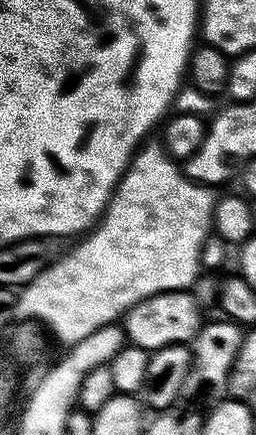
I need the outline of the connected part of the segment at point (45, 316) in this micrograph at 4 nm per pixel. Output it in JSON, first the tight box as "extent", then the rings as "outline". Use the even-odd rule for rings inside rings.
{"extent":[19,146,214,345],"outline":[[[141,146],[134,166],[118,184],[119,194],[132,191],[132,196],[117,198],[116,208],[114,203],[99,226],[84,237],[89,239],[81,238],[65,259],[49,266],[19,292],[19,310],[29,311],[41,324],[49,323],[65,345],[82,341],[99,327],[115,324],[129,307],[152,295],[191,288],[196,274],[201,274],[202,245],[214,225],[206,225],[206,203],[200,203],[195,181],[165,155],[163,146]]]}

